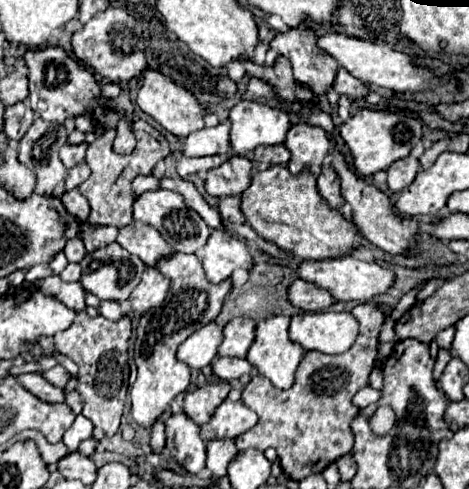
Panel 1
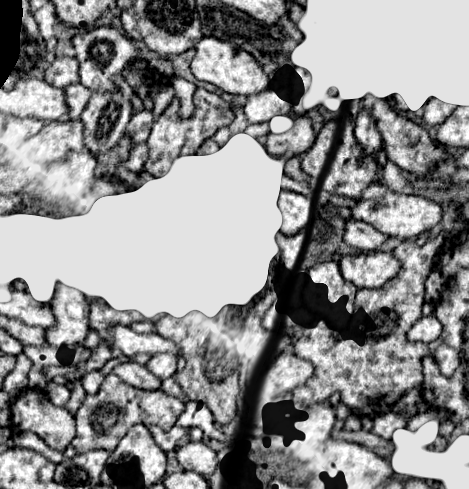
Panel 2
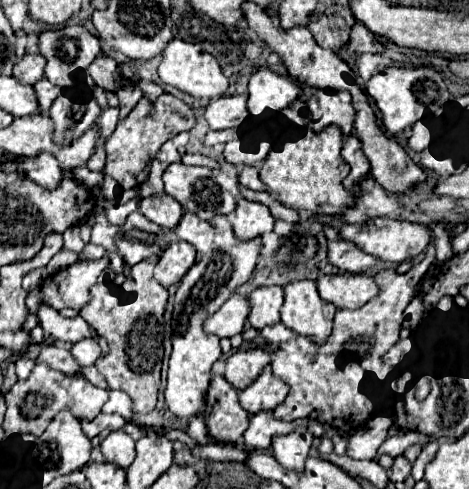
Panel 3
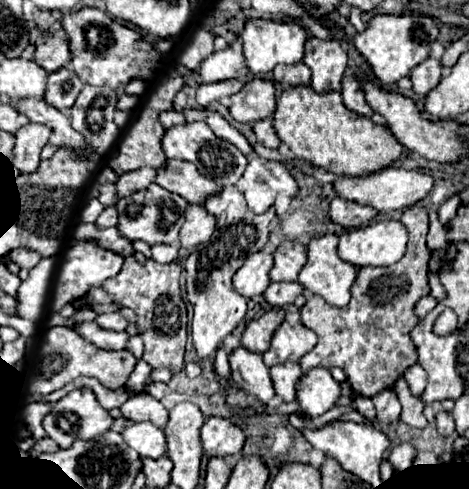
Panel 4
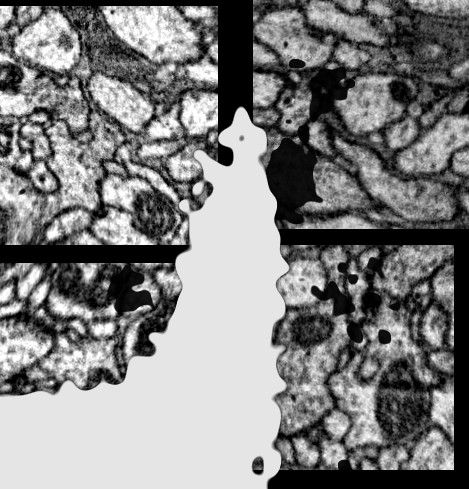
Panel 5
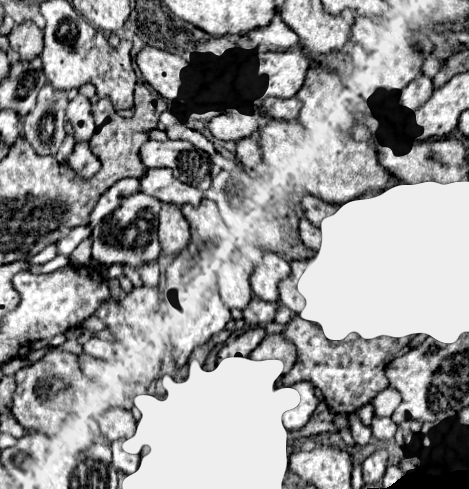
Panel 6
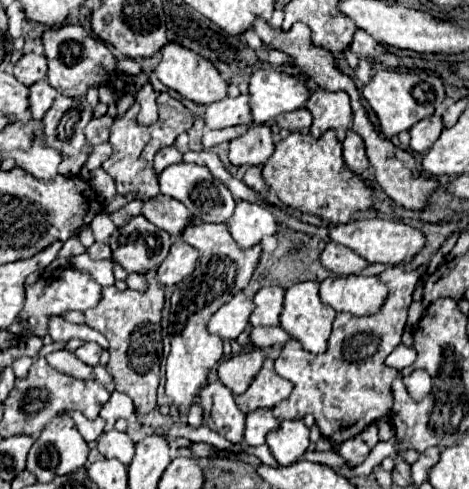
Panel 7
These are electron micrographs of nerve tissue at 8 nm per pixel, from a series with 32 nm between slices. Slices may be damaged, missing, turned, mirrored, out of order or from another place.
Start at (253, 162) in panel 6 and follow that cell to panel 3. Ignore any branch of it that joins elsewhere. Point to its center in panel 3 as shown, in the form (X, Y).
(250, 178)

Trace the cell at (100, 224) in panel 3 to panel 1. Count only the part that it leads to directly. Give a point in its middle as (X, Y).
(75, 252)

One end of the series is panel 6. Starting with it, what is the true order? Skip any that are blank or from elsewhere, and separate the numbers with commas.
6, 5, 4, 1, 7, 2, 3

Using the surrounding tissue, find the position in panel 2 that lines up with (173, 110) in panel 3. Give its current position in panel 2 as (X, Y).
(211, 106)

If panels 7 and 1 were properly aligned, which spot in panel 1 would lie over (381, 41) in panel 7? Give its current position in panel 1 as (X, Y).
(363, 78)

